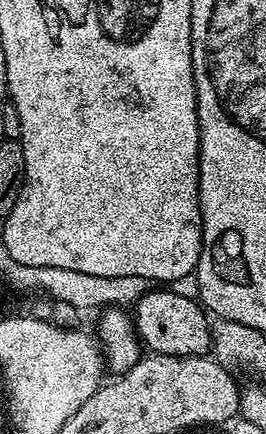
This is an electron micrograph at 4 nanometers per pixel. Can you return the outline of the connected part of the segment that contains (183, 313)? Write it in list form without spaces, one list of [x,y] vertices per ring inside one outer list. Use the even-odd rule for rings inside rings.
[[[149,289],[134,304],[134,322],[140,342],[149,352],[174,357],[208,355],[212,351],[212,323],[209,312],[196,299],[182,297],[170,289]]]

